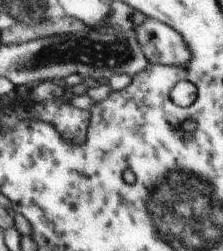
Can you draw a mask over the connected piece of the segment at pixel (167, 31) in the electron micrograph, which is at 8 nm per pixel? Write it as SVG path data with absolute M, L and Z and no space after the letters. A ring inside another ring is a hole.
M146 19L133 31L143 56L152 65L182 67L192 54L176 30L155 19Z

